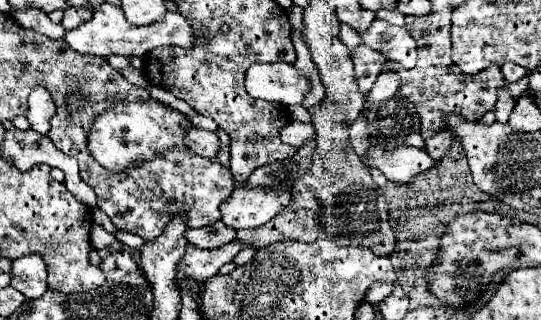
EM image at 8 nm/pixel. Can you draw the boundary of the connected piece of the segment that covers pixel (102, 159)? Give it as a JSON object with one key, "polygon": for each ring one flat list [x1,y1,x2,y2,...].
{"polygon":[[115,103,111,109,101,113,91,131,87,133,87,143,91,155,111,171,119,171,131,165,135,159,151,159,157,153,175,147,179,143,187,143,199,157,217,157,221,151,221,141,211,131,195,129,189,123,189,131,185,133,187,117,171,107,161,103]]}

